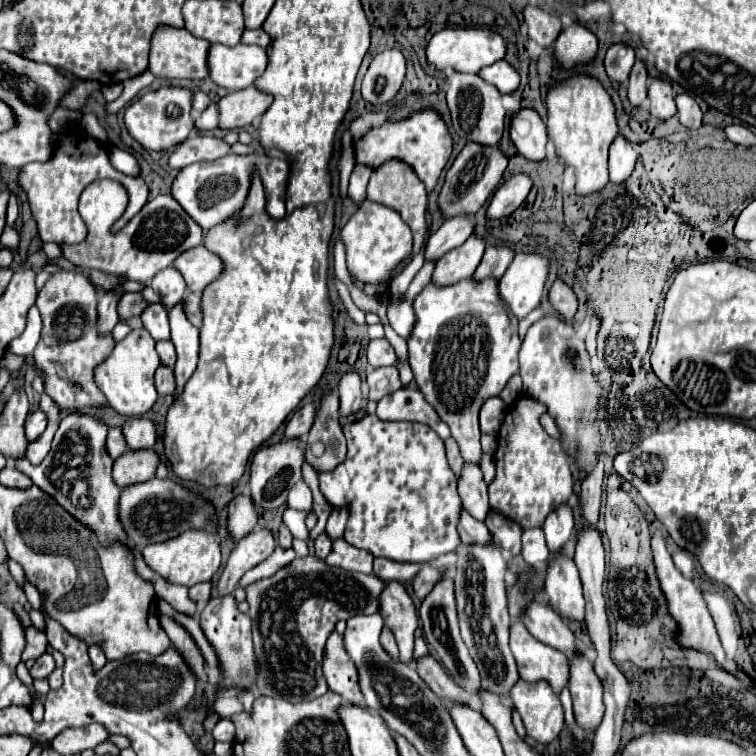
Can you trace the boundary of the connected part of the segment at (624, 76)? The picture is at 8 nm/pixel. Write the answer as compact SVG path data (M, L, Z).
M615 43L607 49L605 55L605 71L611 81L615 83L625 83L629 79L631 67L635 63L635 51L629 45Z

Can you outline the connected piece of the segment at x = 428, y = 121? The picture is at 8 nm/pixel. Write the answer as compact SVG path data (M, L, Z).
M421 109L421 111L411 113L407 119L385 121L381 127L367 131L363 137L353 141L353 151L355 151L355 163L367 165L369 169L377 169L391 159L405 161L407 165L413 167L417 177L423 181L429 195L435 189L441 177L441 171L445 169L451 157L453 137L449 135L445 121L435 109Z

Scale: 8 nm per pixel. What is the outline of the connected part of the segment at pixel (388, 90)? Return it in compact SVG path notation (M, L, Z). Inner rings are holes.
M399 49L379 53L363 77L363 99L371 105L389 103L403 85L405 73L407 61Z

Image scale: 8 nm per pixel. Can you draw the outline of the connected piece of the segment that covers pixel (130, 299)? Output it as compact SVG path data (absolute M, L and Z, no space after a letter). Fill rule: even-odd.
M125 293L119 301L119 317L129 319L135 315L141 315L147 305L149 305L149 301L145 301L141 293Z

